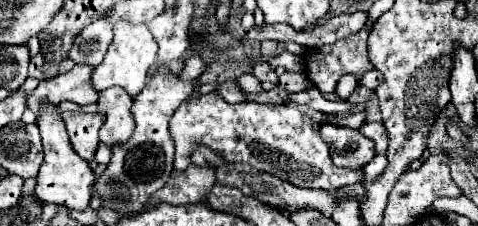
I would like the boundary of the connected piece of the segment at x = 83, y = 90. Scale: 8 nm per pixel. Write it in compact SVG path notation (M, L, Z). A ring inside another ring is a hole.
M76 65L72 71L52 77L48 81L42 81L38 85L36 91L30 93L30 101L28 101L28 109L32 109L38 115L38 105L42 101L42 97L50 99L50 103L58 105L60 101L68 99L74 101L78 105L88 105L88 103L96 103L98 93L94 93L90 89L90 73L94 69L86 69L84 65Z

